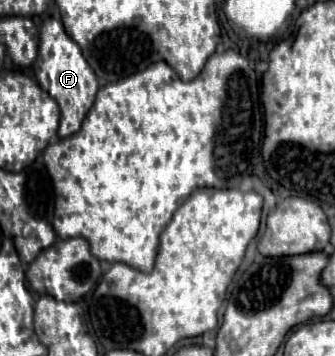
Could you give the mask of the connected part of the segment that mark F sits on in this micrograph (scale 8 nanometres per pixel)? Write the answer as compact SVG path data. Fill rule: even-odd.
M53 19L45 21L45 25L41 27L41 41L38 44L35 78L39 85L59 103L59 109L61 109L59 137L65 139L81 129L81 123L95 101L99 83L93 69L81 55L79 45L73 39L69 39L69 35L65 33L59 21L53 21Z

